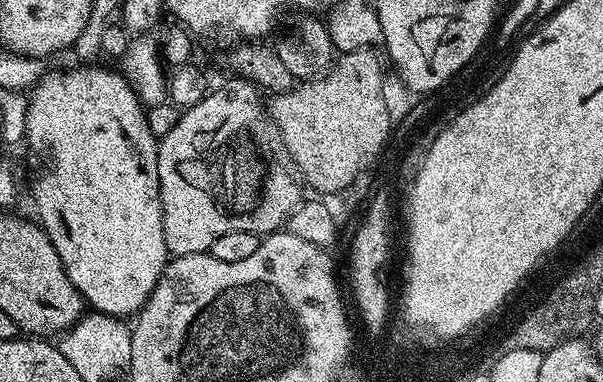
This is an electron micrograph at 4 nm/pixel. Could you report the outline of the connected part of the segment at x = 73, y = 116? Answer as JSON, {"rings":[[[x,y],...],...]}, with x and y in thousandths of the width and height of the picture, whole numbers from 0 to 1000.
{"rings":[[[124,170],[116,186],[88,186],[70,194],[61,225],[53,230],[46,251],[43,285],[43,348],[40,382],[48,382],[48,458],[55,466],[55,531],[61,539],[60,571],[75,615],[91,641],[91,662],[111,715],[118,725],[118,746],[131,757],[134,780],[156,817],[199,830],[221,830],[234,801],[247,785],[247,770],[257,757],[264,725],[274,709],[282,675],[282,657],[272,631],[270,547],[267,545],[267,487],[264,484],[264,432],[260,429],[260,366],[240,314],[242,283],[214,225],[199,183],[179,186],[163,170]]]}

